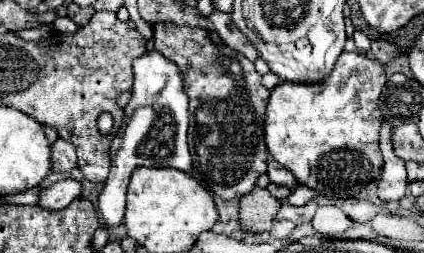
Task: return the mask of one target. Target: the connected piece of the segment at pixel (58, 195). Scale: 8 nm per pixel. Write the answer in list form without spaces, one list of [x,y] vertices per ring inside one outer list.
[[[66,178],[66,180],[52,184],[50,188],[42,188],[38,206],[48,208],[48,210],[60,210],[60,208],[68,206],[80,194],[82,194],[82,182],[78,182],[74,178]]]

